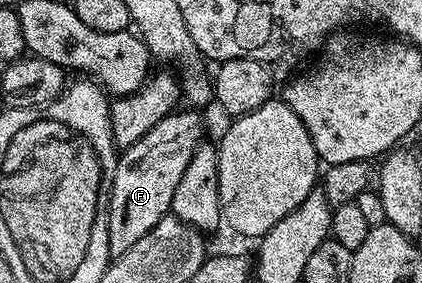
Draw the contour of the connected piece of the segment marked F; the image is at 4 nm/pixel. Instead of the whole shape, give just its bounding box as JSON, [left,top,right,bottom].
[108,111,203,258]

